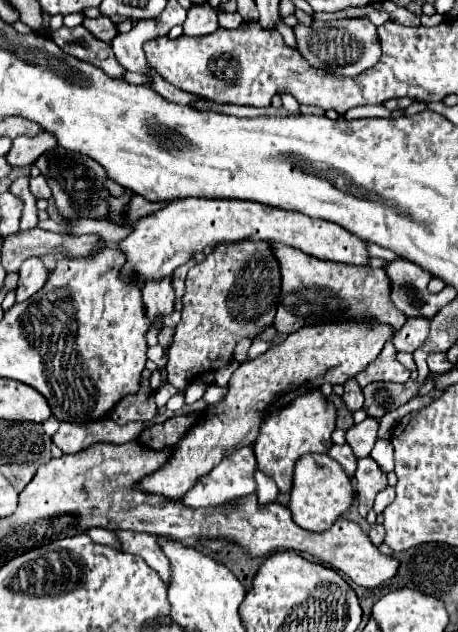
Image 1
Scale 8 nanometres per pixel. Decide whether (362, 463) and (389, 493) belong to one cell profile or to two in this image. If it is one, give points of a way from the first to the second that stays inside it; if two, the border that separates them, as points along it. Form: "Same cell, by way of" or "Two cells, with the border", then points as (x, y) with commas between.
Two cells, with the border (373, 509), (376, 495), (388, 486)

